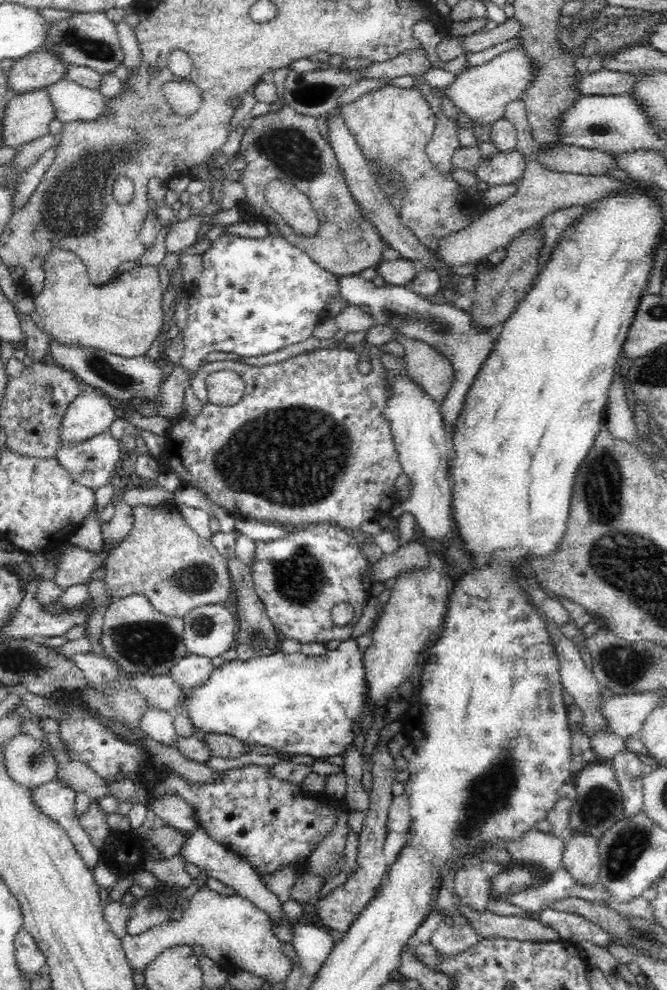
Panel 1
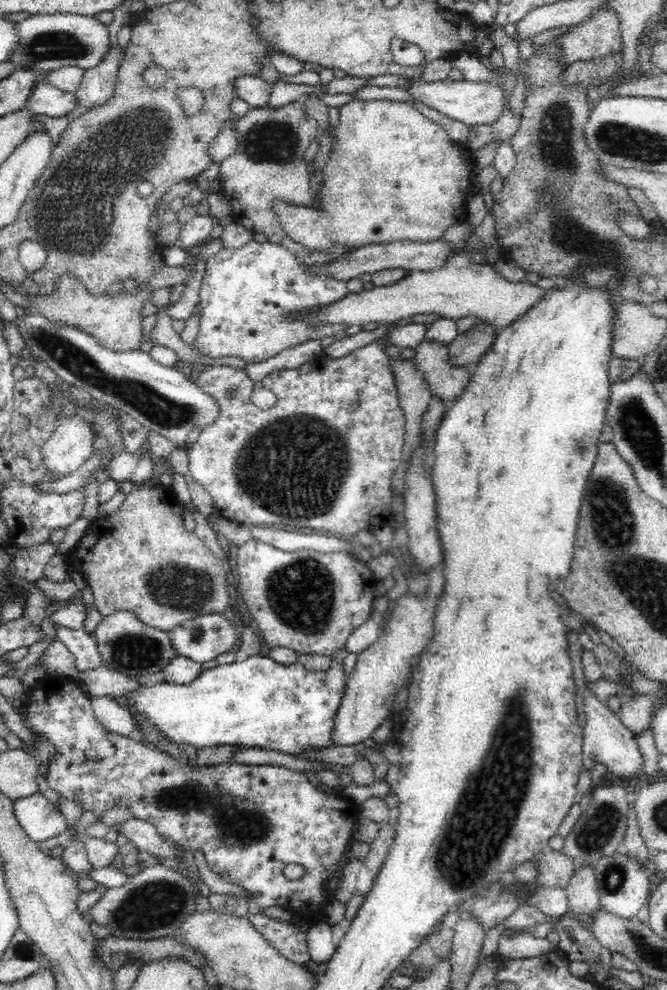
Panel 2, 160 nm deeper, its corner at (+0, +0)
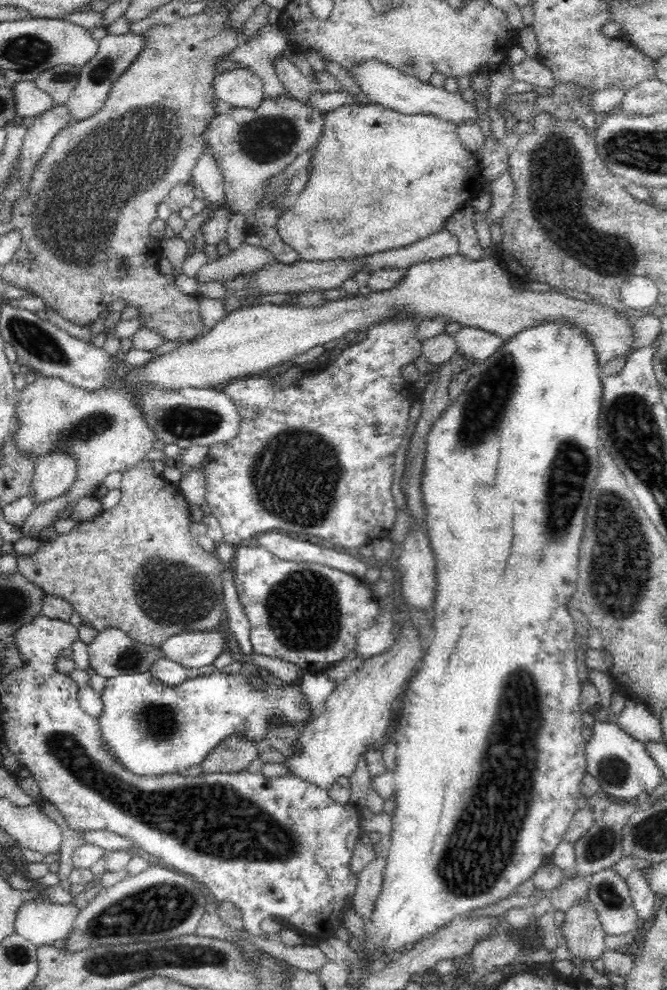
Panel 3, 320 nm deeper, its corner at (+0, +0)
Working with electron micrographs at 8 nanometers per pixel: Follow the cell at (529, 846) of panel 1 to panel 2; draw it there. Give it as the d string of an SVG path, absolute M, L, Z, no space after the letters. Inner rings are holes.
M552 849L546 855L538 854L535 859L538 857L539 875L537 882L544 888L554 888L565 892L568 884L572 882L576 864L564 853L558 853Z

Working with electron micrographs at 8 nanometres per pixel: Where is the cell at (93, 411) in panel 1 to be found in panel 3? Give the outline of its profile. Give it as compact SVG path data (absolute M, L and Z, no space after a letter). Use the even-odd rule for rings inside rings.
M52 451L41 456L33 469L28 494L34 507L37 507L68 491L76 476L76 461L62 451Z

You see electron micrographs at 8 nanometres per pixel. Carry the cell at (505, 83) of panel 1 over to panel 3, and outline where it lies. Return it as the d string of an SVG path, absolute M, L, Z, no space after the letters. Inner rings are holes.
M360 60L352 69L349 76L357 83L362 95L368 99L368 104L380 105L396 111L402 115L430 115L458 125L462 120L478 120L475 103L464 102L458 93L447 92L444 88L437 88L430 83L422 83L412 76L407 76L398 68L378 60Z

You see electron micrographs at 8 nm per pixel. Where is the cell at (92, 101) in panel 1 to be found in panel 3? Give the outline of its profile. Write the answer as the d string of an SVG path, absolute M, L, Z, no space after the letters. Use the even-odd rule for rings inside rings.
M22 81L10 84L14 95L14 116L34 118L54 106L50 95L36 87L34 81Z

